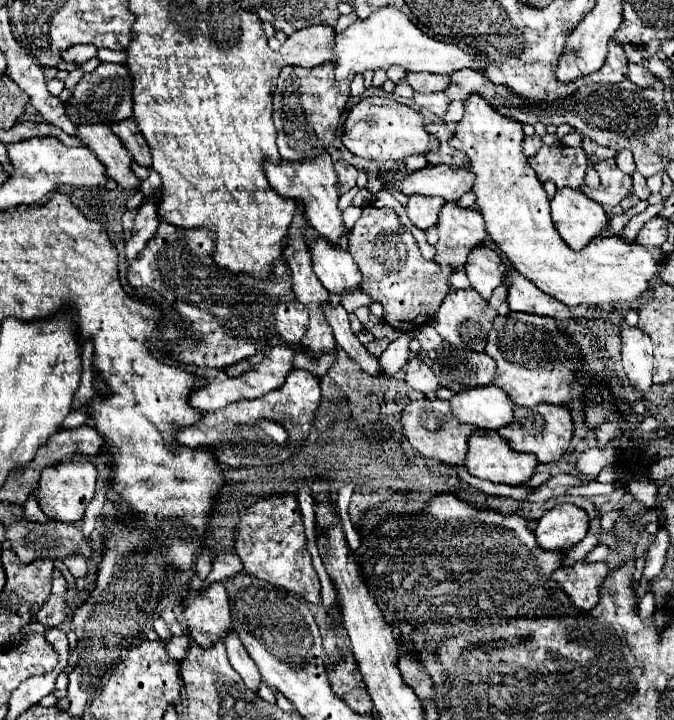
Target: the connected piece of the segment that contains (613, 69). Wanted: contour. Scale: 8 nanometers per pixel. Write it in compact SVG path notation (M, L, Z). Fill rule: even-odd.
M617 41L609 43L609 53L605 65L593 73L593 83L619 83L627 79L627 59L623 47Z

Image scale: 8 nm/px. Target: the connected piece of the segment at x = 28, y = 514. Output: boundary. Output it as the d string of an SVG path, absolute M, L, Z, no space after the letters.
M33 495L23 503L23 517L27 519L27 521L33 521L33 523L45 523L49 517L39 509L39 505L37 505L37 501L33 499Z

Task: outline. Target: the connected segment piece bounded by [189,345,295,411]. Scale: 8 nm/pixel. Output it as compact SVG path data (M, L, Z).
M277 345L277 347L271 349L271 353L255 369L251 369L251 371L239 375L239 377L231 377L227 381L211 379L203 389L195 391L189 397L189 403L199 411L217 411L217 409L223 409L229 403L235 403L235 401L241 401L241 399L263 397L265 393L269 393L273 389L279 389L283 385L287 373L293 369L293 357L295 357L295 351L289 345Z

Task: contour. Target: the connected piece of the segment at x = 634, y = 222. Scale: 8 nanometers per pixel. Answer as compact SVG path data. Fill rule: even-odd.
M643 213L639 215L639 217L635 217L635 219L631 219L631 223L625 227L625 231L621 233L621 237L625 239L625 241L633 241L635 239L635 235L637 235L637 231L639 231L639 227L645 223L645 217L643 217Z

